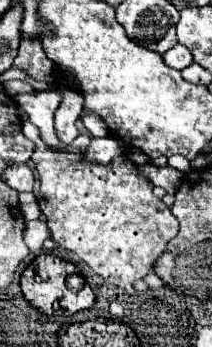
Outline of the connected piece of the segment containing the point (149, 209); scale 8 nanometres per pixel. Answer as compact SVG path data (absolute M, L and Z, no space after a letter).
M31 121L23 123L23 135L35 143L31 159L41 179L37 201L51 237L61 247L73 251L105 281L135 295L133 281L143 279L151 271L157 257L179 231L179 223L169 207L151 193L153 185L125 155L109 165L97 165L75 153L51 151Z

